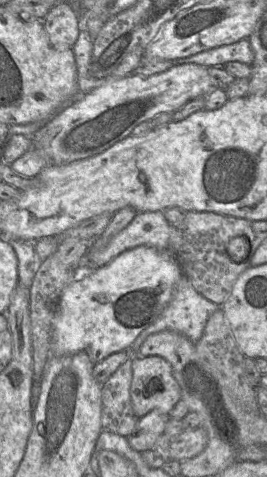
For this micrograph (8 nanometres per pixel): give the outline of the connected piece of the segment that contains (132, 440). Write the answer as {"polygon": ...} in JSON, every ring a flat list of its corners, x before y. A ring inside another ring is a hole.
{"polygon":[[154,410,140,418,133,433,127,437,131,448,138,452,150,449,164,434,169,417]]}

